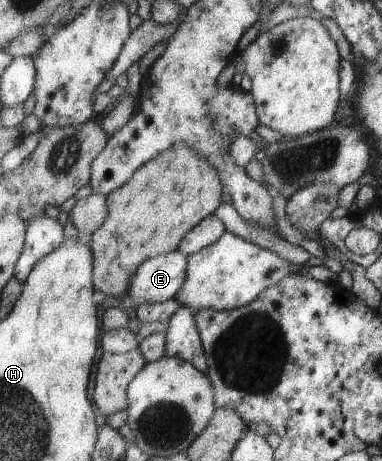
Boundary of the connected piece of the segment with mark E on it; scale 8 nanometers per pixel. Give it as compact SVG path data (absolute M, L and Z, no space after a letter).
M178 250L149 259L133 275L129 295L135 307L174 299L185 287L189 256Z

